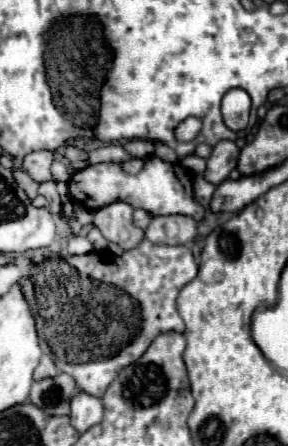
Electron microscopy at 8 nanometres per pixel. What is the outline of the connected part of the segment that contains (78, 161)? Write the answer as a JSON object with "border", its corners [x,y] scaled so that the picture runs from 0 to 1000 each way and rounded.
{"border":[[[233,327],[233,332],[226,332],[226,350],[233,350],[233,359],[247,363],[247,372],[253,372],[260,381],[281,381],[281,377],[302,372],[302,363],[295,363],[302,341],[295,341],[295,336],[267,336],[267,332],[253,332],[253,327]]]}

